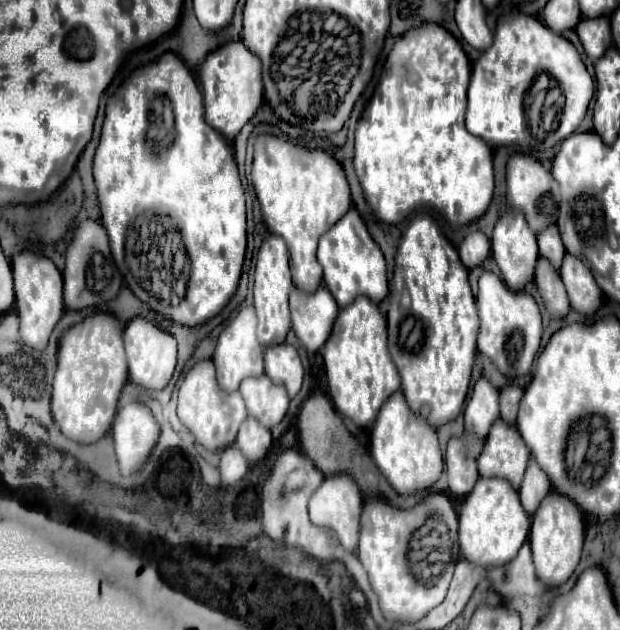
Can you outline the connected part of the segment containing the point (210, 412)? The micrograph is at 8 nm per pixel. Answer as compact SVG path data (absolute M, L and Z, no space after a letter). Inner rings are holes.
M198 361L184 377L180 391L178 391L178 417L180 421L190 429L190 433L196 437L196 441L208 449L208 451L222 451L230 443L234 443L238 427L242 425L242 419L246 419L246 407L242 401L242 395L236 393L224 393L214 375L214 363L212 361Z

